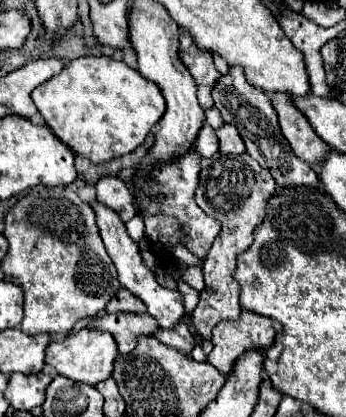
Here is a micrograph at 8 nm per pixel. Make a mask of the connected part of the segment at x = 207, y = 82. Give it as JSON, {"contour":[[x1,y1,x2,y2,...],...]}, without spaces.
{"contour":[[183,32,179,40,181,40,179,58,187,66,187,70,191,72,193,80,197,82,197,98,199,98,201,108,209,110,209,108,213,108,211,92,213,92,213,86,219,82,221,74,215,68,211,54,197,50,197,46,193,44,193,40,191,40,189,34]]}

